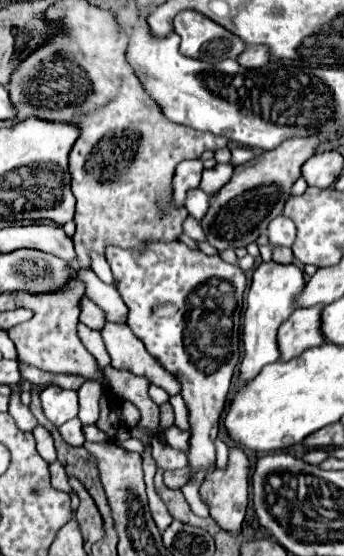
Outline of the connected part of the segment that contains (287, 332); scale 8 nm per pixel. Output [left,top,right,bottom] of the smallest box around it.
[278,305,326,359]

